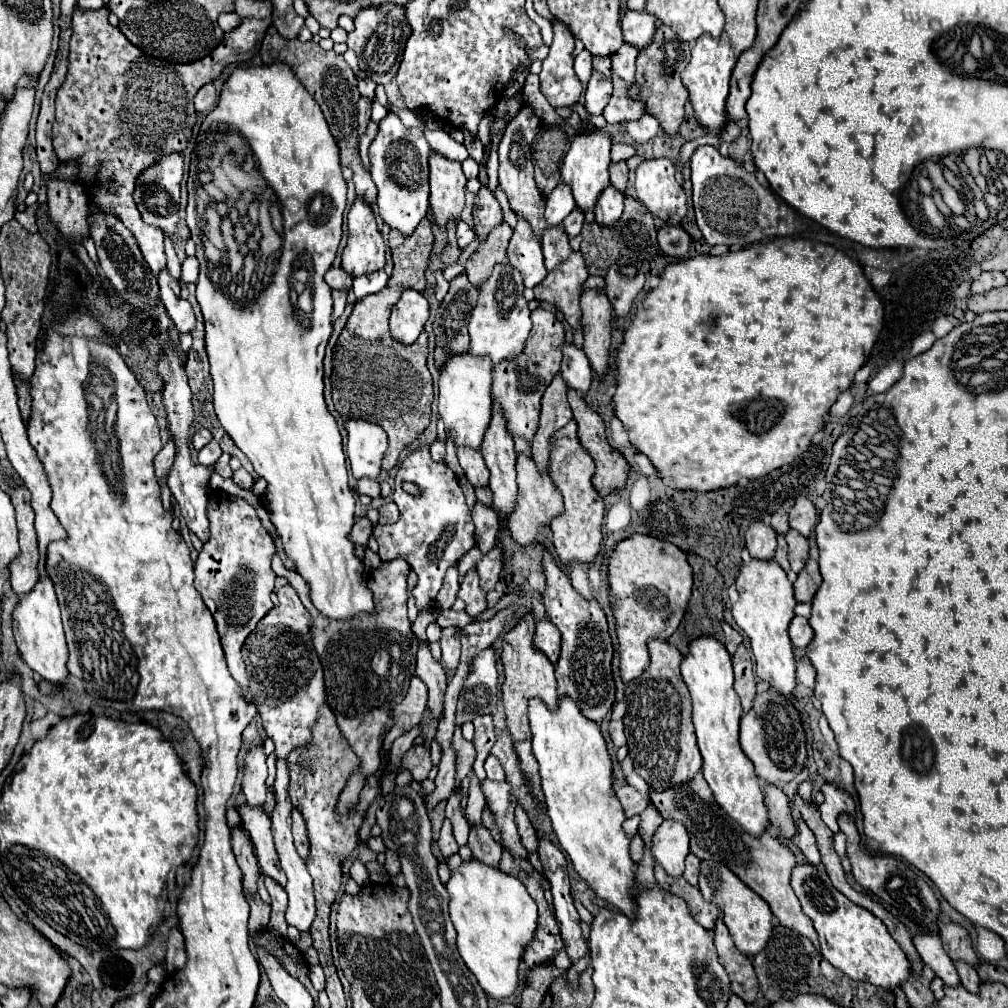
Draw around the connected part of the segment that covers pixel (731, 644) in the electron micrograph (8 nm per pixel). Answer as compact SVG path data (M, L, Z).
M726 622L722 626L722 630L724 630L724 636L726 636L726 650L730 654L734 654L734 650L738 648L738 644L742 644L742 636L730 624L726 624Z

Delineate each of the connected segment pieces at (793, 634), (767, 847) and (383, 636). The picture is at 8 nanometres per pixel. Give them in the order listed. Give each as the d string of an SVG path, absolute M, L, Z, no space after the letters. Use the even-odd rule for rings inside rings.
M794 616L790 622L790 640L794 648L806 648L814 636L814 630L808 626L808 618Z
M698 774L688 784L674 786L672 790L664 792L652 790L650 798L664 820L678 820L688 828L692 854L696 854L700 860L718 860L726 864L744 884L748 884L756 894L760 894L768 902L772 914L780 920L782 926L798 930L798 934L806 936L814 946L818 946L816 930L812 928L810 918L802 912L800 902L790 886L790 874L798 862L788 846L784 846L770 832L764 832L760 838L754 838L742 826L738 826L714 802L712 792L708 790L708 784L702 778L702 774Z
M278 553L274 555L271 566L277 576L288 578L290 586L298 592L300 600L312 614L312 642L324 666L328 704L336 714L342 736L350 742L354 754L360 758L360 766L348 778L336 808L336 816L344 818L352 814L352 810L358 806L360 792L368 776L382 768L382 740L388 734L390 726L394 726L394 706L402 702L406 686L416 672L418 640L406 616L410 564L402 558L396 558L390 562L382 562L378 570L372 570L368 574L368 586L374 594L376 612L360 614L354 620L346 622L330 620L312 606L306 580L296 570L288 570Z

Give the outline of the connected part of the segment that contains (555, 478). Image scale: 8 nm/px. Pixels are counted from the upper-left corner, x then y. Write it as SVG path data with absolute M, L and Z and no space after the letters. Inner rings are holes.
M570 420L558 434L554 436L554 448L550 454L550 478L554 486L564 496L564 514L554 518L550 528L554 532L554 548L564 566L572 562L592 564L600 552L602 544L602 520L604 520L604 500L592 486L594 462L590 454L578 440L578 426Z

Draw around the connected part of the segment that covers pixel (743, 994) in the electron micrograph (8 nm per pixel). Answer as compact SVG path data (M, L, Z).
M718 918L714 928L714 944L718 950L720 964L726 968L732 984L732 992L740 996L746 1004L754 1004L758 1000L758 980L752 968L752 960L736 950L726 924Z

